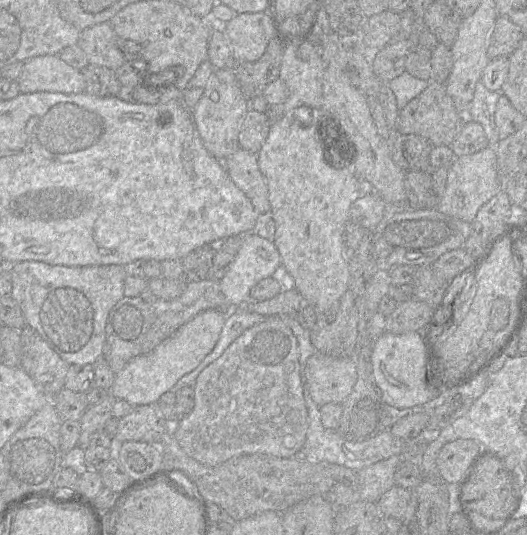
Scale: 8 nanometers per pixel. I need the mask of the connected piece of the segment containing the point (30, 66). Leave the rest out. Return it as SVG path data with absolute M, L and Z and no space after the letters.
M42 55L26 60L18 85L22 94L85 92L85 80L81 71L64 62L58 55Z

